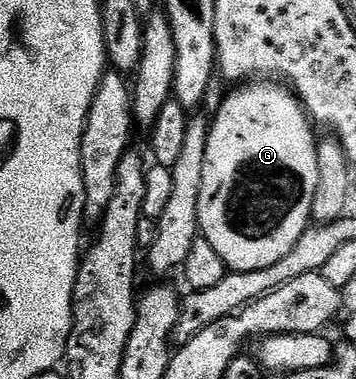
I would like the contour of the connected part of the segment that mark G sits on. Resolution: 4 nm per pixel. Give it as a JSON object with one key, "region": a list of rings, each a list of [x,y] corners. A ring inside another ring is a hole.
{"region":[[[248,82],[240,88],[237,92],[232,92],[220,104],[220,109],[216,112],[216,120],[211,121],[208,129],[208,145],[206,146],[206,166],[202,170],[202,194],[198,198],[198,218],[200,219],[200,232],[203,239],[210,242],[210,246],[214,246],[214,250],[218,250],[218,254],[222,254],[224,263],[228,265],[233,272],[245,272],[246,270],[262,270],[266,266],[274,266],[274,262],[278,262],[278,258],[286,258],[286,254],[290,254],[290,249],[294,247],[294,242],[298,242],[298,238],[302,238],[302,234],[308,227],[312,220],[312,207],[314,206],[314,190],[318,190],[318,154],[316,153],[316,145],[318,143],[318,136],[315,136],[314,125],[308,118],[307,112],[304,111],[303,105],[296,99],[295,95],[283,83],[280,82]]]}

